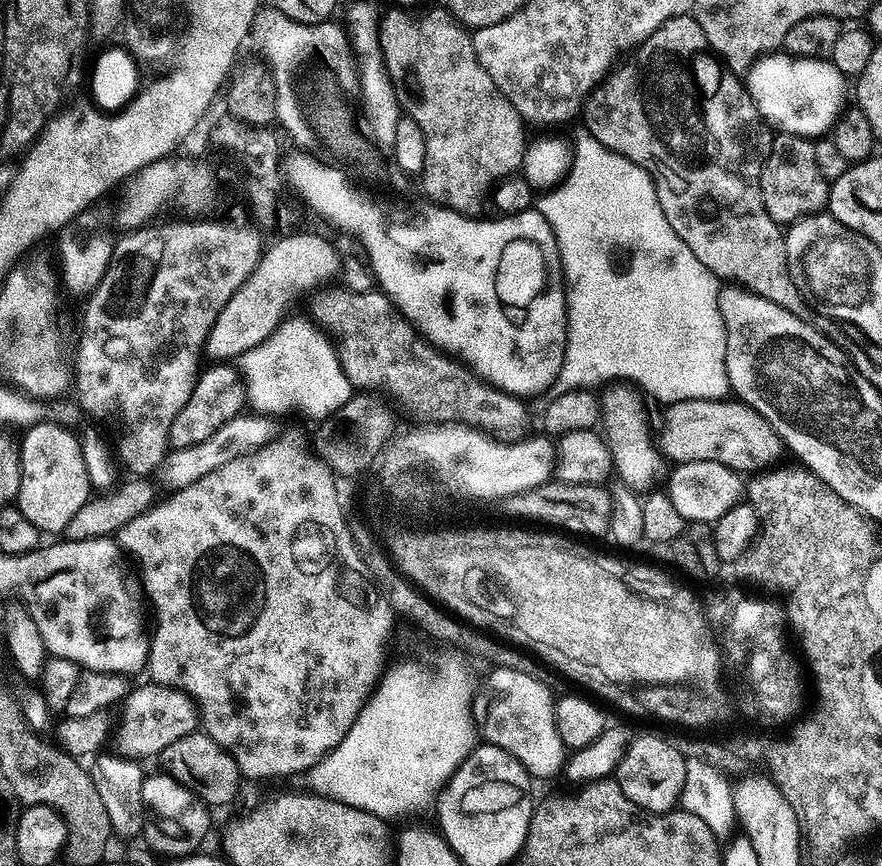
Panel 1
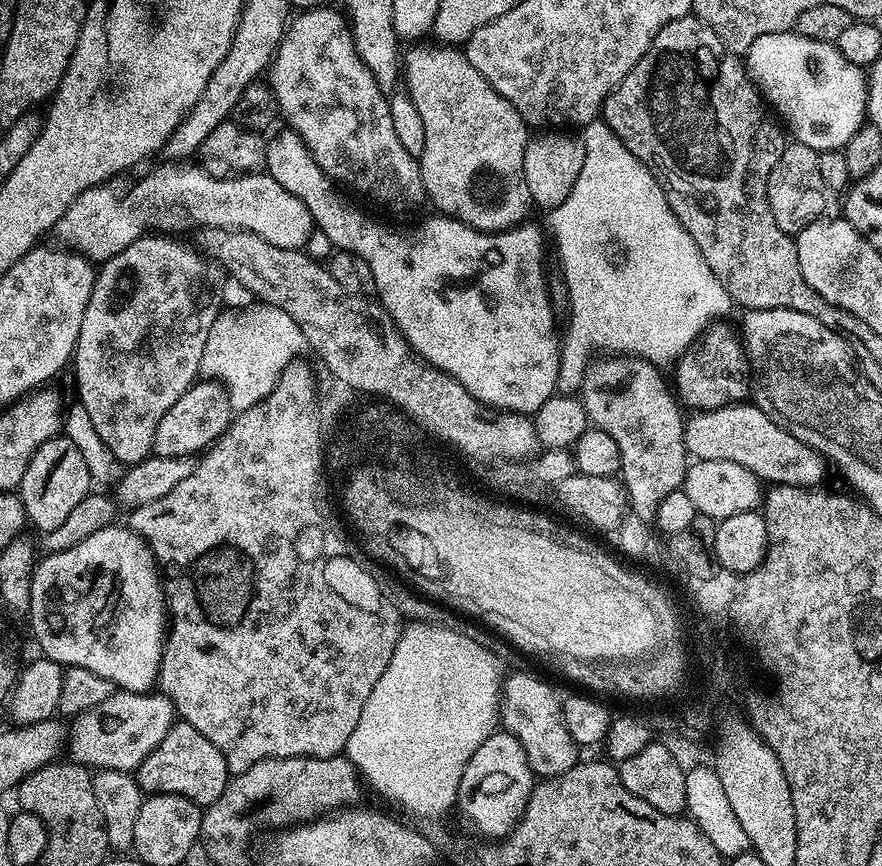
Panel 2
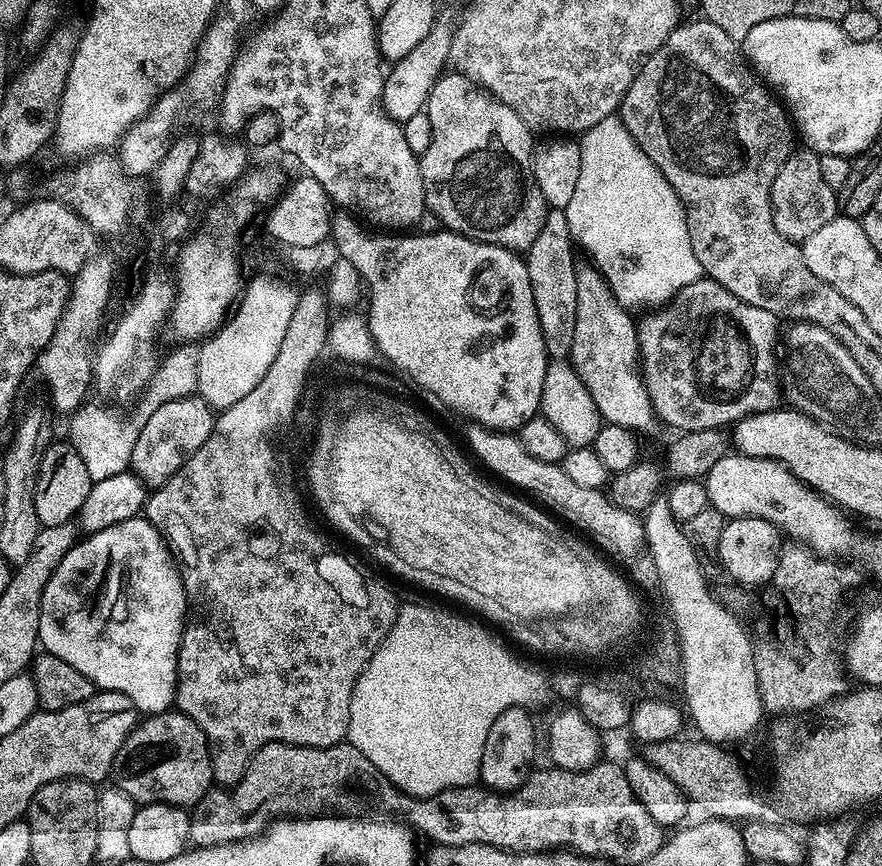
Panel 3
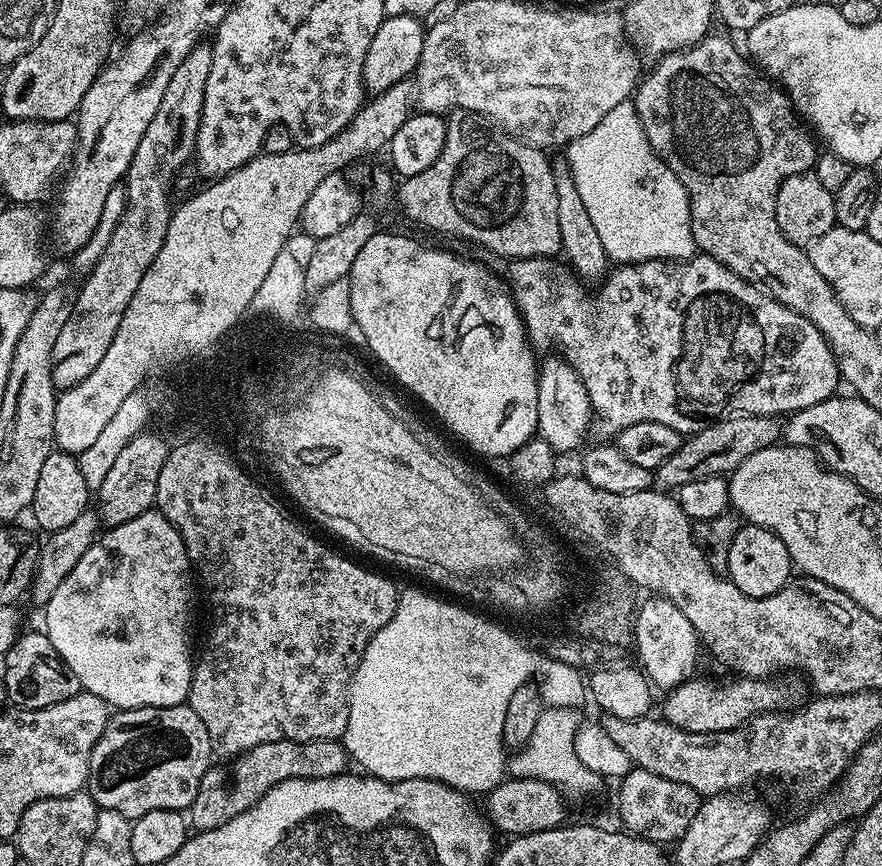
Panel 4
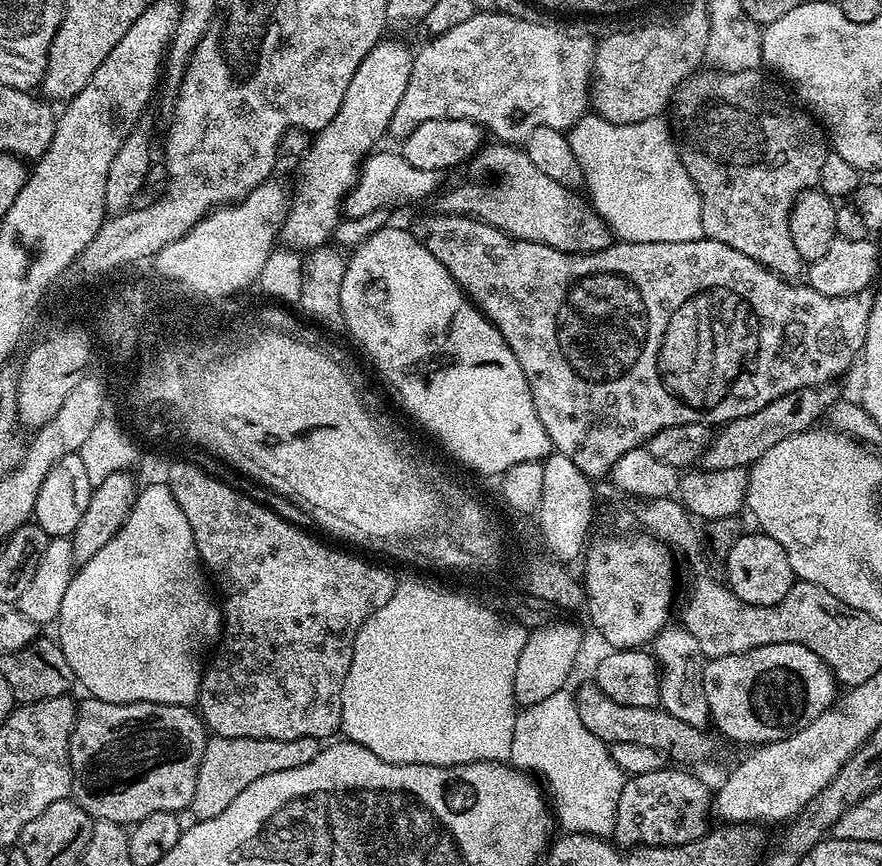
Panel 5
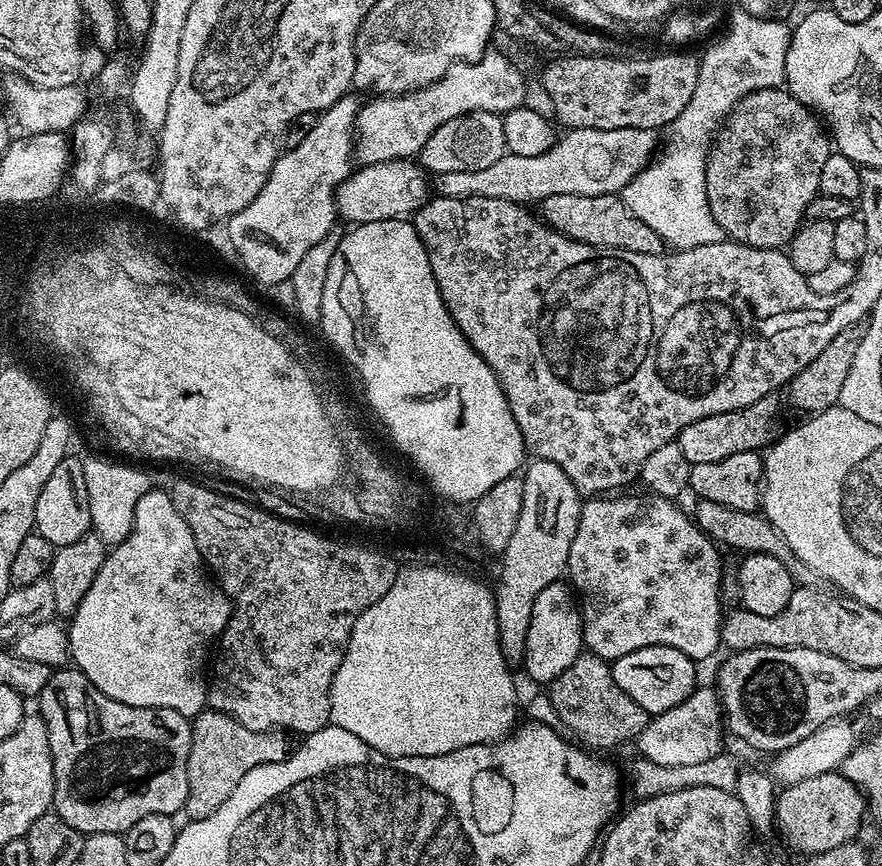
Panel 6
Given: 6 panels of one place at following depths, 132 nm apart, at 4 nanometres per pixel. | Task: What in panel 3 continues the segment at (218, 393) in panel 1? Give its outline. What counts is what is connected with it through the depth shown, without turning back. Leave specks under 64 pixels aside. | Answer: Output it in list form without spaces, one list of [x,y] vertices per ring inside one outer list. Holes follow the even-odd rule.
[[[195,395],[178,398],[174,402],[166,402],[166,406],[158,406],[154,414],[142,426],[138,434],[138,442],[134,442],[134,452],[130,463],[130,471],[144,485],[145,489],[155,490],[163,486],[169,478],[202,446],[212,433],[214,423],[213,409]]]

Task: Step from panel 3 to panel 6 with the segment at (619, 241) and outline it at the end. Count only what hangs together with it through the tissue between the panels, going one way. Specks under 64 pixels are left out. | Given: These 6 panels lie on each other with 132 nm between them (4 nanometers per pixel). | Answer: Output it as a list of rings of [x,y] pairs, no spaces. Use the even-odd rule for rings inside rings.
[[[732,94],[720,96],[720,100],[712,96],[712,104],[696,100],[700,108],[692,108],[692,112],[682,110],[680,117],[667,129],[669,148],[665,152],[663,149],[649,167],[643,168],[624,187],[622,199],[626,207],[638,218],[642,218],[642,222],[646,222],[646,226],[650,226],[650,230],[659,234],[665,245],[673,249],[710,246],[725,239],[722,226],[718,226],[714,214],[710,214],[710,202],[706,198],[704,162],[706,145],[714,129],[736,107],[736,102]]]

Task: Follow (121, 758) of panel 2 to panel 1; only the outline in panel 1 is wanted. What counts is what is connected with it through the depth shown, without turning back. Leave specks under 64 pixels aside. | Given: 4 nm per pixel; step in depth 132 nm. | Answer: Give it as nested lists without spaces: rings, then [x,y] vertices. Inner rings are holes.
[[[145,682],[141,688],[133,687],[125,701],[126,714],[114,736],[119,755],[129,758],[159,757],[178,738],[186,738],[198,728],[198,708],[191,696],[176,688]]]

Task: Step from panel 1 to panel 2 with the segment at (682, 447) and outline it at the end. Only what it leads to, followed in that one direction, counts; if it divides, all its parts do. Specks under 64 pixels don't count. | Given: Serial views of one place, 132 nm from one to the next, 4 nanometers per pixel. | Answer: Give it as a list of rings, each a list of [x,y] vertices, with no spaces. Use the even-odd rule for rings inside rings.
[[[752,402],[727,404],[725,408],[709,408],[687,417],[684,446],[689,457],[714,462],[738,462],[769,485],[786,484],[795,488],[823,485],[825,457],[806,442],[794,438],[778,422],[771,420]]]

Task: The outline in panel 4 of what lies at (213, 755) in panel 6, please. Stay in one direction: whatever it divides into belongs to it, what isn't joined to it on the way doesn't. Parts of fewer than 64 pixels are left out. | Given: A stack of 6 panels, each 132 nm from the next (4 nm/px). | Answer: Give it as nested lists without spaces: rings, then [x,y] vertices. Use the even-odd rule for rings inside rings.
[[[283,740],[282,742],[266,742],[262,746],[254,746],[242,753],[241,756],[235,757],[231,764],[232,785],[228,785],[224,781],[223,774],[216,766],[209,768],[208,773],[202,778],[202,786],[198,786],[198,794],[194,798],[192,807],[186,812],[187,819],[196,832],[205,832],[206,830],[214,830],[218,826],[226,826],[226,822],[230,822],[230,818],[238,818],[238,814],[250,810],[250,806],[259,802],[271,788],[287,780],[313,780],[314,778],[339,776],[347,769],[344,767],[350,764],[350,757],[340,740],[307,740],[306,742]]]

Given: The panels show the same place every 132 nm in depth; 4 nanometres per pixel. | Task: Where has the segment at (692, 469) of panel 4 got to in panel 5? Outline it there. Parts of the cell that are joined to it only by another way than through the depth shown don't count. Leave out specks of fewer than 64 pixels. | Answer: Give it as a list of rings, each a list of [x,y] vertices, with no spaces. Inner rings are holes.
[[[839,383],[820,384],[817,388],[803,388],[797,392],[786,394],[782,398],[774,398],[762,410],[754,410],[754,414],[746,414],[737,420],[730,420],[719,429],[720,432],[711,437],[704,450],[702,464],[710,470],[747,469],[770,446],[778,446],[785,438],[794,438],[794,434],[807,432],[809,428],[819,425],[832,405],[841,399]]]

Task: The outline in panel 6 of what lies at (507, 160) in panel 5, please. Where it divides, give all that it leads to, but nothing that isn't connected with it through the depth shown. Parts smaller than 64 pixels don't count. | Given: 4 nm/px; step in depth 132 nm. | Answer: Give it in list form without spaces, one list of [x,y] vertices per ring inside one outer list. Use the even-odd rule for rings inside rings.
[[[554,194],[542,201],[542,219],[555,232],[590,246],[599,248],[621,248],[638,254],[661,255],[666,245],[662,237],[642,218],[638,218],[626,207],[619,195],[611,196],[579,196],[578,194]]]

